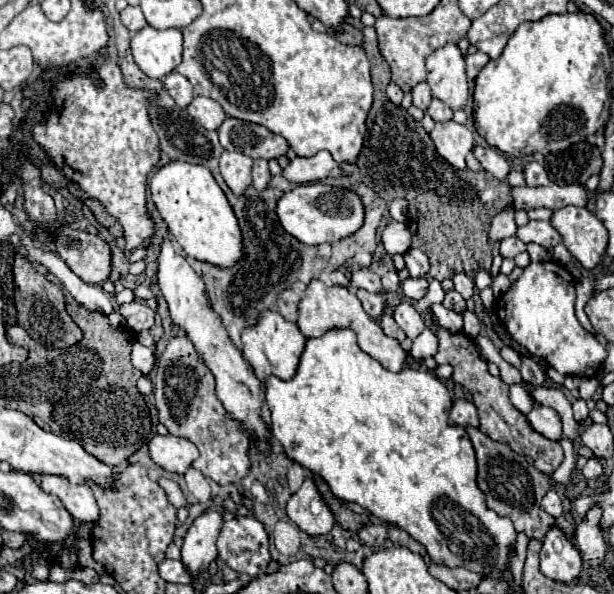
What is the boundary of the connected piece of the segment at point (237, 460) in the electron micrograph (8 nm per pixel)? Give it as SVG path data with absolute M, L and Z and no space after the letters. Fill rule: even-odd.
M179 335L169 341L163 355L157 361L153 393L157 401L159 421L175 437L189 439L201 453L193 467L219 485L241 481L249 471L249 433L239 431L239 425L227 417L221 401L215 397L215 381L211 371L199 361L193 343Z

